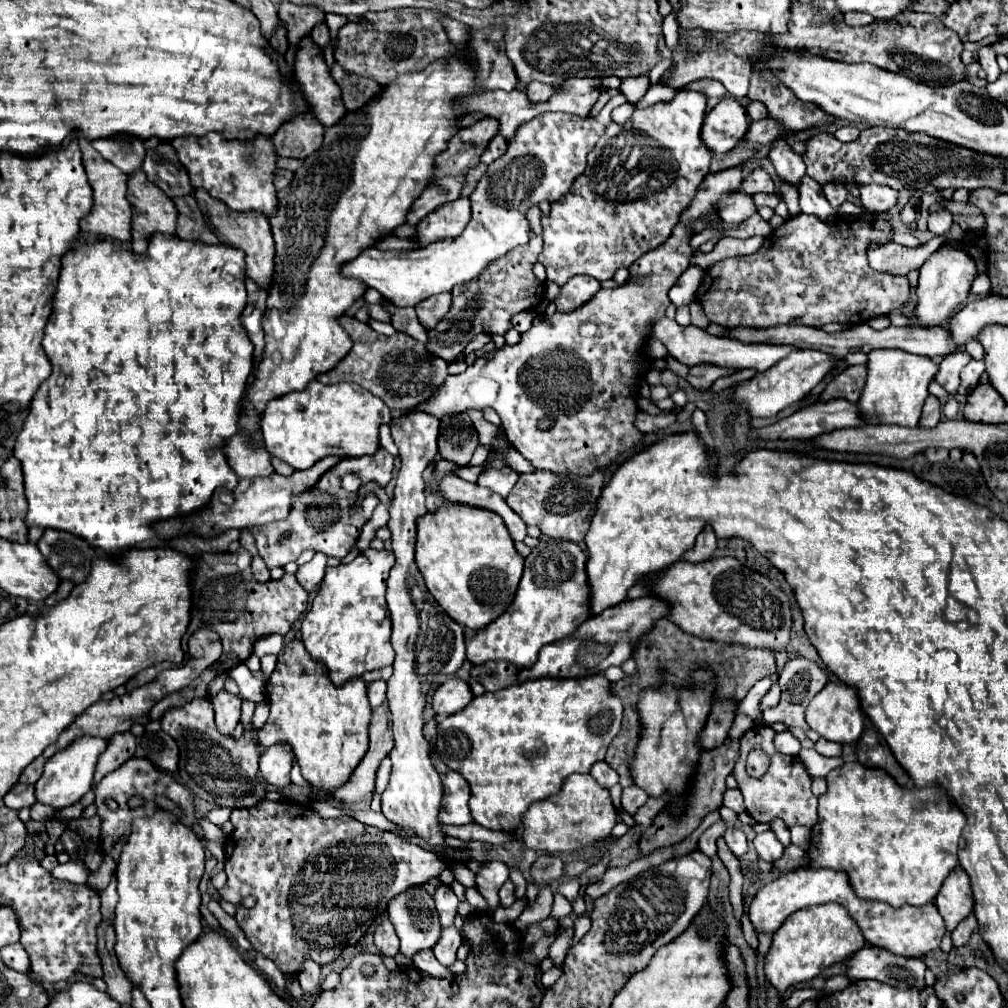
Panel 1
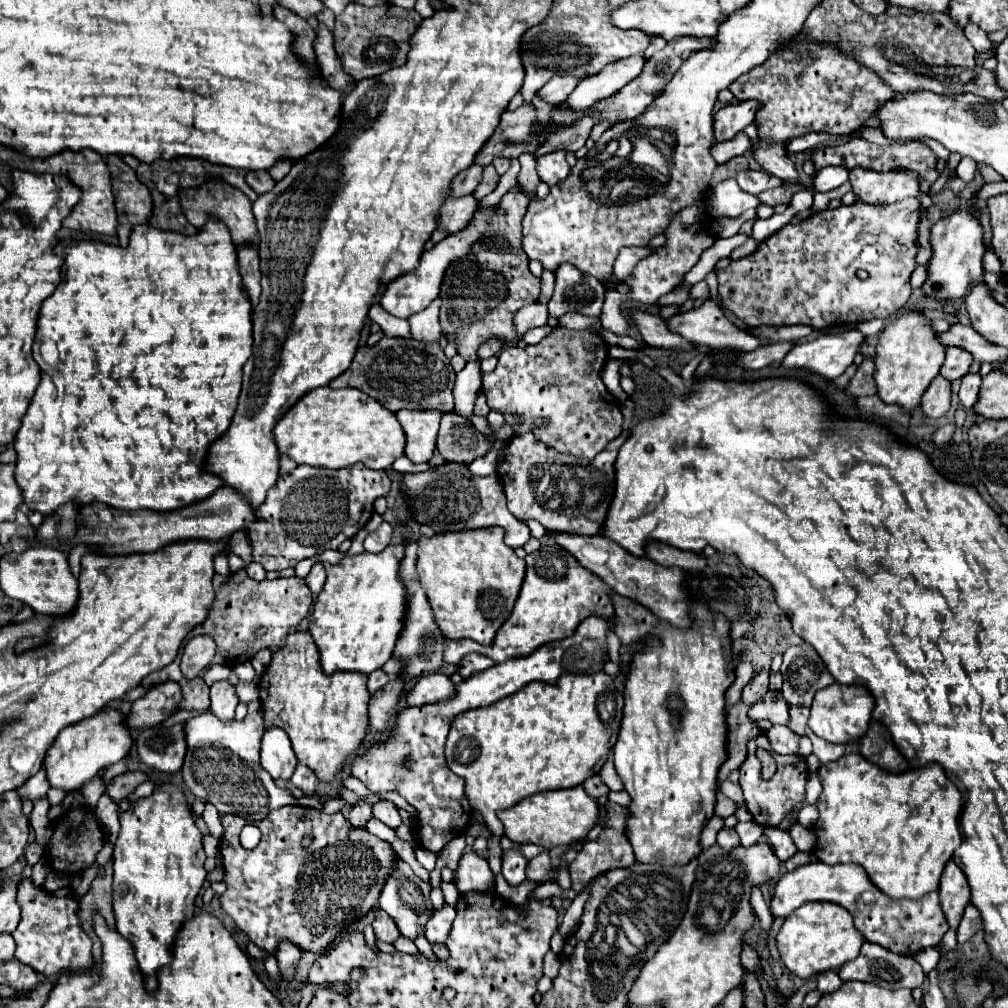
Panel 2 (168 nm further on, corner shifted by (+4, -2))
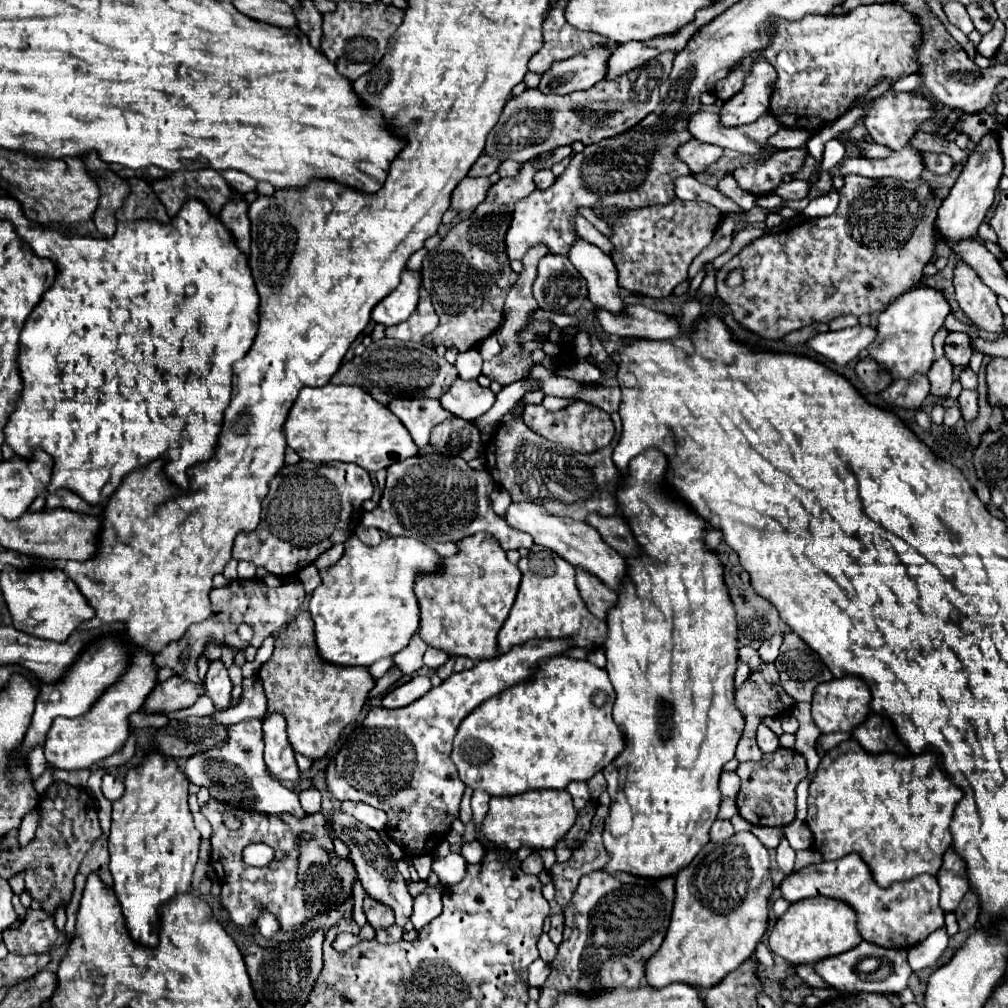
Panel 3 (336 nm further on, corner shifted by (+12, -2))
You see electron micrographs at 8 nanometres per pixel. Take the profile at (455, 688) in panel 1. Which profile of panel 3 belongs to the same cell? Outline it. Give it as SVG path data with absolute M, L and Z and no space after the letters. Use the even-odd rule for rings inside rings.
M412 677L408 683L396 687L394 691L386 693L382 697L382 707L386 709L398 709L398 707L404 707L404 705L410 705L412 701L420 699L422 695L426 695L428 691L432 689L432 683L428 677Z

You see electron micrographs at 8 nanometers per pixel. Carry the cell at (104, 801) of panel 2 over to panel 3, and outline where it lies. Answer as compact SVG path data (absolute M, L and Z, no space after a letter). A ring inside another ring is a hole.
M106 773L104 779L102 779L102 793L104 793L104 797L106 797L110 803L114 803L116 799L120 799L122 793L124 793L124 783L122 783L122 779L116 777L116 775L112 775L112 773Z

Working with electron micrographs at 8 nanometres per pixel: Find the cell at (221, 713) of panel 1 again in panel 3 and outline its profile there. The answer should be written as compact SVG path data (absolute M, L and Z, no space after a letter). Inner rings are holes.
M222 661L210 663L210 669L208 669L206 679L204 679L204 689L206 689L206 695L212 699L212 703L218 711L228 707L232 683L228 677L228 669L222 665Z

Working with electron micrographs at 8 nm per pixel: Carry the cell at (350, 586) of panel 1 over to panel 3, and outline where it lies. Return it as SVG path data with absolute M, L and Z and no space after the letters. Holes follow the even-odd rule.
M356 535L344 542L342 559L326 569L320 569L322 585L310 597L310 615L316 625L318 653L324 661L344 667L370 667L382 657L392 657L402 651L416 633L420 615L418 599L414 595L416 573L434 573L440 569L442 557L412 537L388 537L376 547L364 545Z

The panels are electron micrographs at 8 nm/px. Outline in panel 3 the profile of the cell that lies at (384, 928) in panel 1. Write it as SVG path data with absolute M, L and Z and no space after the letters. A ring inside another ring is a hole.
M366 895L364 899L364 913L366 913L366 919L368 923L378 931L378 929L388 929L394 925L394 915L392 915L392 909L388 909L386 905L374 901L372 897Z

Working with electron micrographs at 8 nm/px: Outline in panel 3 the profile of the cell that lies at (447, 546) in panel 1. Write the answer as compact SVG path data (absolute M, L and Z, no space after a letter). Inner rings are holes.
M486 533L464 537L456 543L458 553L442 559L440 573L416 577L416 597L420 605L418 635L448 655L466 655L474 661L492 659L498 653L496 635L506 621L520 585L520 569L512 565L506 551Z

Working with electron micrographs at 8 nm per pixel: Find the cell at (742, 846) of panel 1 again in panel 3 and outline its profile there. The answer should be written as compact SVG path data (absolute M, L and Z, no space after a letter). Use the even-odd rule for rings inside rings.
M714 821L712 829L710 829L710 841L726 841L728 837L732 837L734 829L730 825L730 821Z

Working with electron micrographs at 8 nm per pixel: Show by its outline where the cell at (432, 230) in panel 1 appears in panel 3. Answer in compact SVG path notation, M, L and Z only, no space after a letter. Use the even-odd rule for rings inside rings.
M464 177L452 193L450 209L454 209L454 211L472 211L472 209L476 209L476 205L480 205L484 201L488 187L490 187L490 181L484 179L484 177L482 179Z

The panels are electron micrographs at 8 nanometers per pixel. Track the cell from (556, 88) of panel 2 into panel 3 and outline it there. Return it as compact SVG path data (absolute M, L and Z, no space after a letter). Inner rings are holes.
M590 49L588 53L580 53L576 57L558 61L542 75L538 89L542 93L572 93L580 89L590 89L598 81L604 79L606 61L610 51L606 49Z

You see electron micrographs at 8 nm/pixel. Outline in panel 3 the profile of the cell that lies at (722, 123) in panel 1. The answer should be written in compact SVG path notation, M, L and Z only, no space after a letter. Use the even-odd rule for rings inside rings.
M756 59L752 71L744 79L744 89L732 99L724 101L720 109L720 125L738 127L756 121L768 111L770 91L776 79L774 67L766 59Z

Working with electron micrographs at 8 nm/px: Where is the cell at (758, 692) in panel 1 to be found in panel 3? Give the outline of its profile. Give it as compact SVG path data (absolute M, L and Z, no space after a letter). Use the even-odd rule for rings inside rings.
M774 635L774 637L770 637L768 641L762 643L762 647L758 649L762 663L772 663L772 661L778 657L780 643L782 643L782 635Z

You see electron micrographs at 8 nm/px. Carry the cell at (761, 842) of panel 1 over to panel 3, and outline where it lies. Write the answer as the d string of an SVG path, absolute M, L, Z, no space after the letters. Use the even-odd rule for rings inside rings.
M734 833L722 843L710 841L704 845L692 863L676 875L676 899L670 927L658 953L646 961L646 985L660 989L670 983L686 983L698 991L706 991L720 983L728 973L738 969L746 959L750 959L756 943L762 939L768 927L768 897L772 893L768 871L768 849L752 833Z

